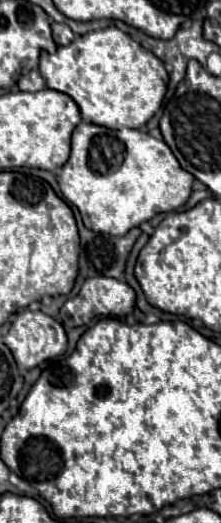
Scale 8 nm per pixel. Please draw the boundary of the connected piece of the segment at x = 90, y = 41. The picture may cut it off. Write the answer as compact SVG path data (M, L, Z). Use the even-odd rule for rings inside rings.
M110 26L106 30L88 32L84 36L76 36L72 44L58 46L54 54L42 52L40 54L40 74L44 76L48 88L68 94L78 104L84 122L106 126L112 130L120 130L124 126L142 128L160 108L164 94L166 94L166 86L168 86L168 72L164 64L150 50L142 48L138 42L134 42L126 32L122 32L116 26Z

